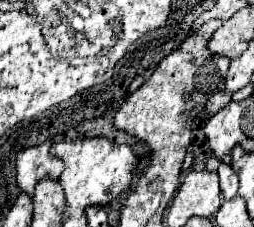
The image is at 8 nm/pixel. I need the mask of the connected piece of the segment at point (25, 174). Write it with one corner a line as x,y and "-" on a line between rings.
46,141
42,145
34,145
20,151
16,157
16,167
18,167
18,185
28,195
32,195
38,179
42,179
44,175
52,175
54,179
58,179
58,175
64,169
64,163
62,159
50,153
50,143

